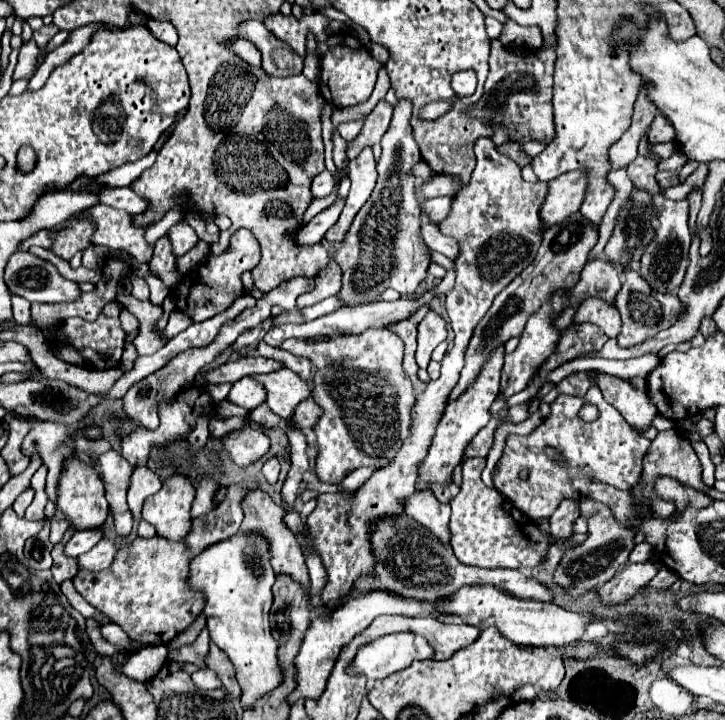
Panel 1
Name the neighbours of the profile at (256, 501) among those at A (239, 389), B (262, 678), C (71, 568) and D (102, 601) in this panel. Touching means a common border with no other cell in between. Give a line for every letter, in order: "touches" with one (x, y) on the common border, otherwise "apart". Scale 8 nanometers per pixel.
A: apart
B: touches (267, 547)
C: apart
D: touches (242, 506)

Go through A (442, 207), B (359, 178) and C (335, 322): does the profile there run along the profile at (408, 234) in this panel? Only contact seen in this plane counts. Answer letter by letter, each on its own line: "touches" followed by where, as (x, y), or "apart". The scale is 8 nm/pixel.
A: touches (421, 209)
B: touches (362, 204)
C: touches (357, 305)

